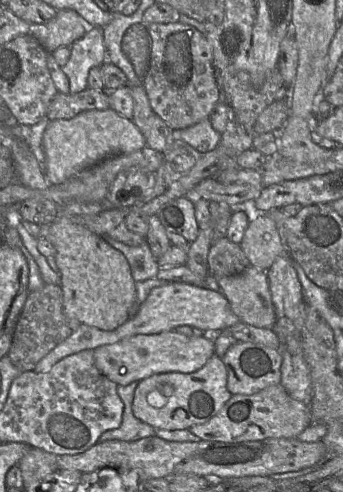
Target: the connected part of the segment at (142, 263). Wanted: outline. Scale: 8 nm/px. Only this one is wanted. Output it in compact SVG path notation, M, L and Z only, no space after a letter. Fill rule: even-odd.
M102 236L102 238L113 248L123 253L130 265L135 282L156 278L160 267L146 241L137 246L129 246L109 236Z

